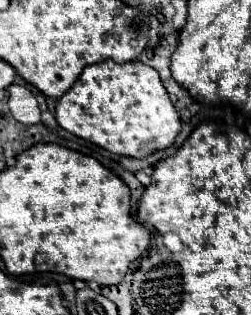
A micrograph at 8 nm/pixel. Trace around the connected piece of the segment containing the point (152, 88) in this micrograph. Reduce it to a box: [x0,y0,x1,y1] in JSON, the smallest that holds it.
[55,59,181,157]

